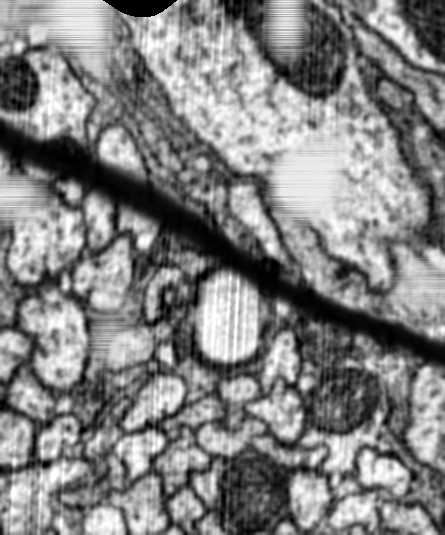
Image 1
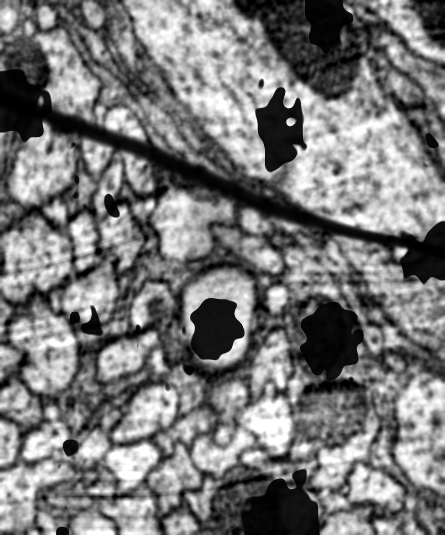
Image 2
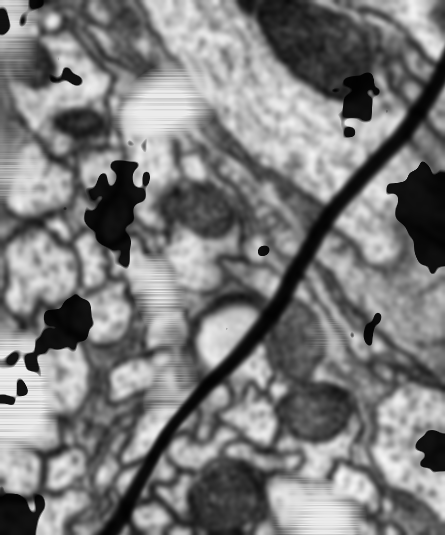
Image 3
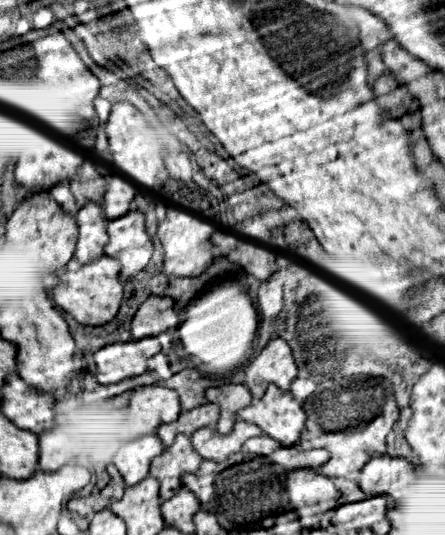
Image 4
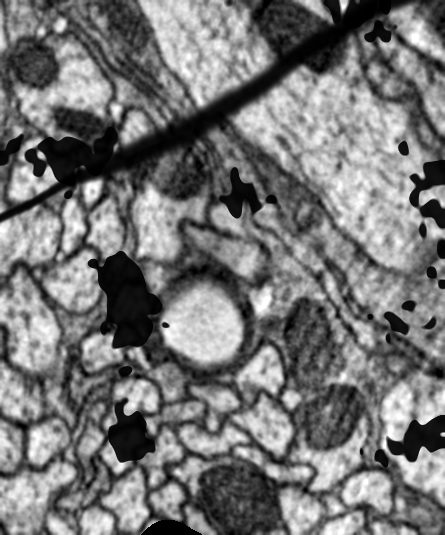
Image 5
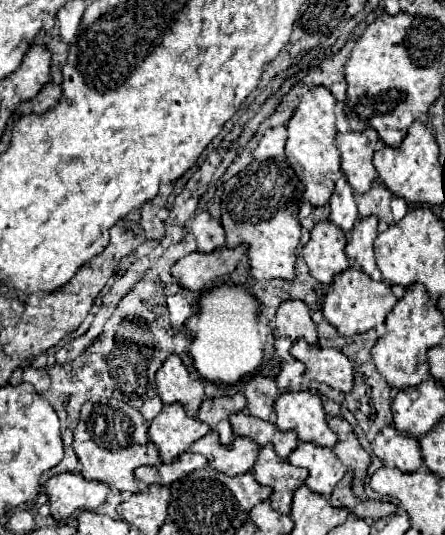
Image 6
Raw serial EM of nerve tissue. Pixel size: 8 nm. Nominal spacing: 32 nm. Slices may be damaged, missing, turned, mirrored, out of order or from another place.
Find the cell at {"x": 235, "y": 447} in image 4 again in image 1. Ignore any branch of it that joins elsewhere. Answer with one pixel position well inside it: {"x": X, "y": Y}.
{"x": 212, "y": 437}

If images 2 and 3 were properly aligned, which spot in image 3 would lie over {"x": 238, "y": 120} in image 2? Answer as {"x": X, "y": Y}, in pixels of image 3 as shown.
{"x": 247, "y": 113}

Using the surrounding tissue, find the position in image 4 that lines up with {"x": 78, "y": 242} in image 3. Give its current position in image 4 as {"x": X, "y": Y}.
{"x": 81, "y": 215}

